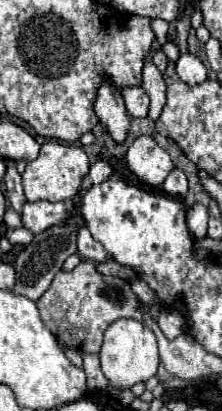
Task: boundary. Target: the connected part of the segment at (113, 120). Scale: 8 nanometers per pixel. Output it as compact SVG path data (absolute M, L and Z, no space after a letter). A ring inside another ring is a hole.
M106 80L98 88L98 98L94 102L94 110L96 110L96 116L100 118L100 124L110 134L110 138L116 144L122 144L126 140L126 134L130 128L130 118L126 114L122 94L114 88L114 84L110 80Z

